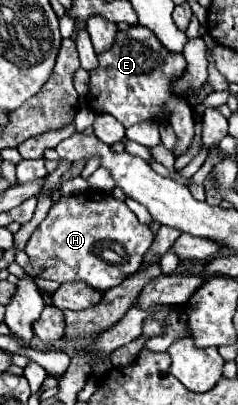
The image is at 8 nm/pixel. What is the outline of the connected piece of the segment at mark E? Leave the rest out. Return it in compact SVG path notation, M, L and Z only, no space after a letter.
M133 25L127 31L119 31L115 35L115 43L109 51L103 51L97 55L99 67L89 71L89 109L99 113L113 115L123 127L131 127L139 121L147 121L157 117L157 113L167 115L167 123L175 127L177 143L173 147L173 153L179 157L187 153L191 147L195 132L193 111L187 105L187 101L181 97L175 97L173 93L173 81L183 75L185 59L183 55L171 55L169 51L163 51L163 45L147 31L143 25Z

